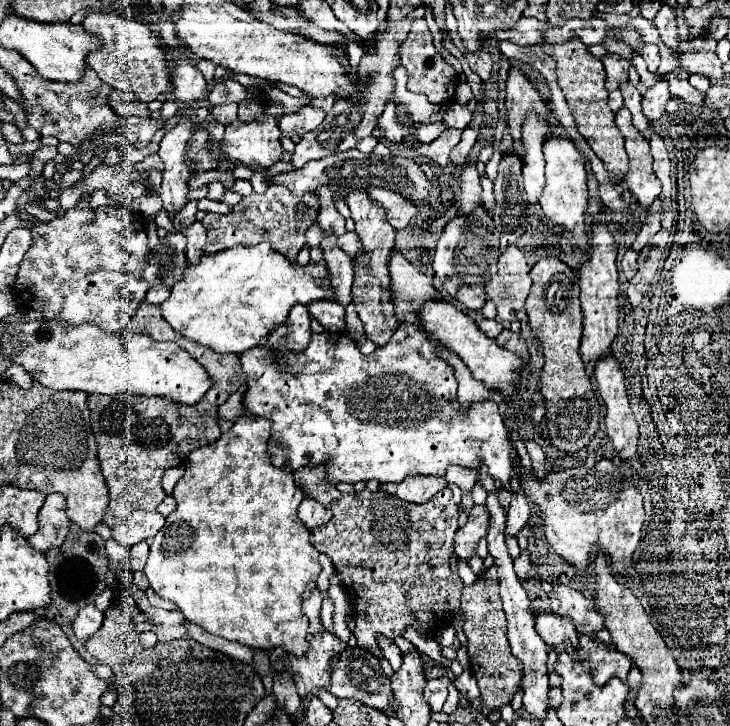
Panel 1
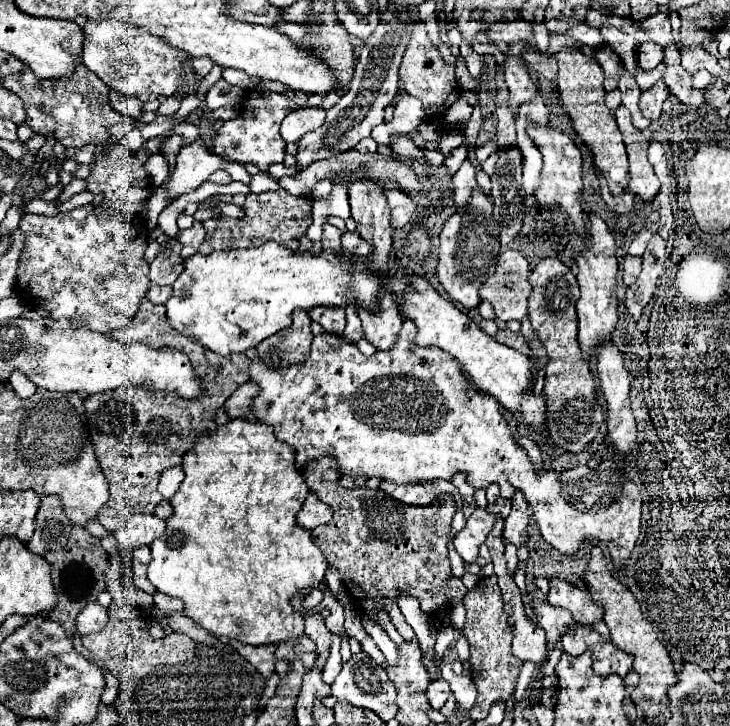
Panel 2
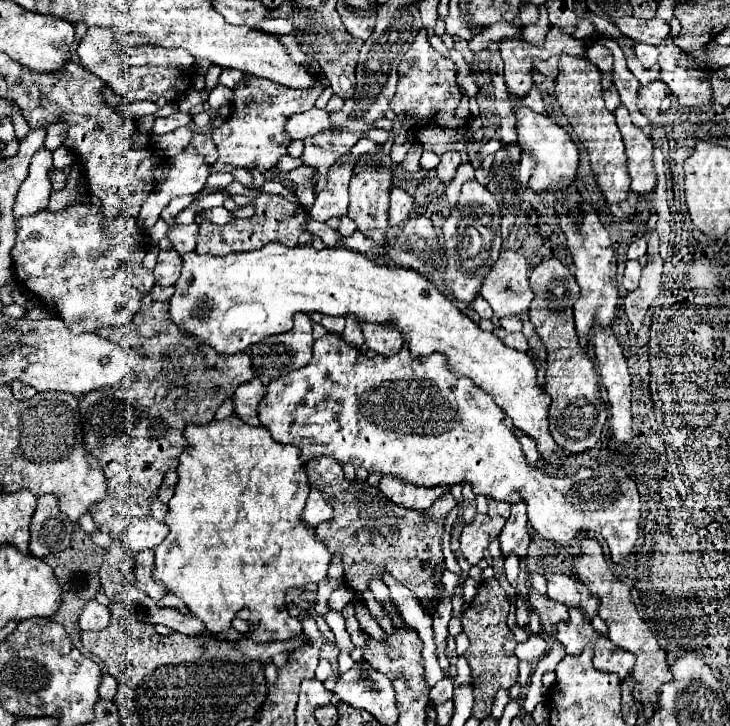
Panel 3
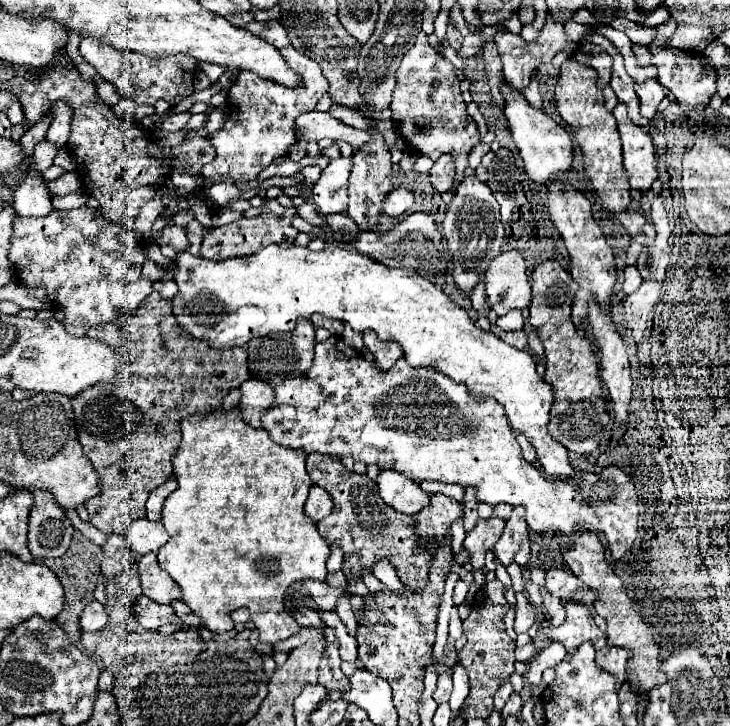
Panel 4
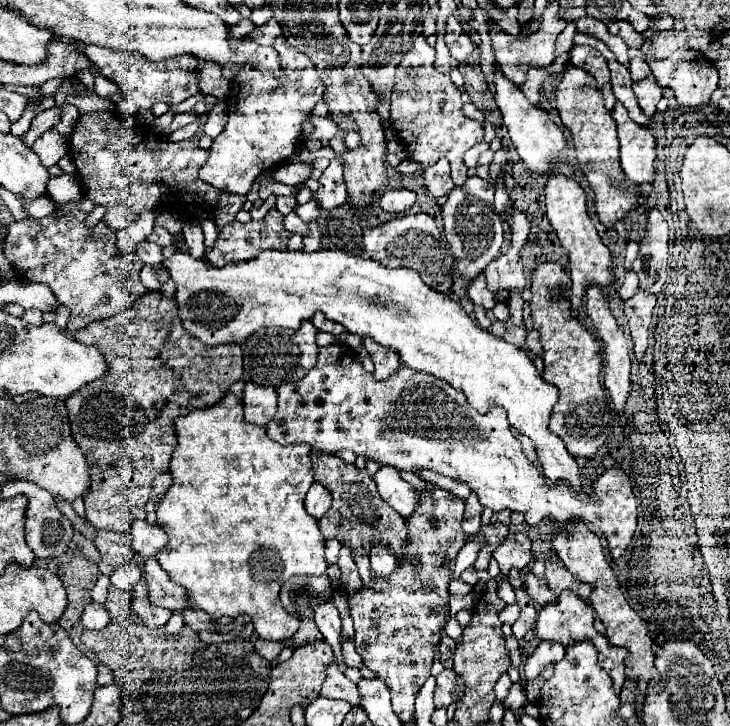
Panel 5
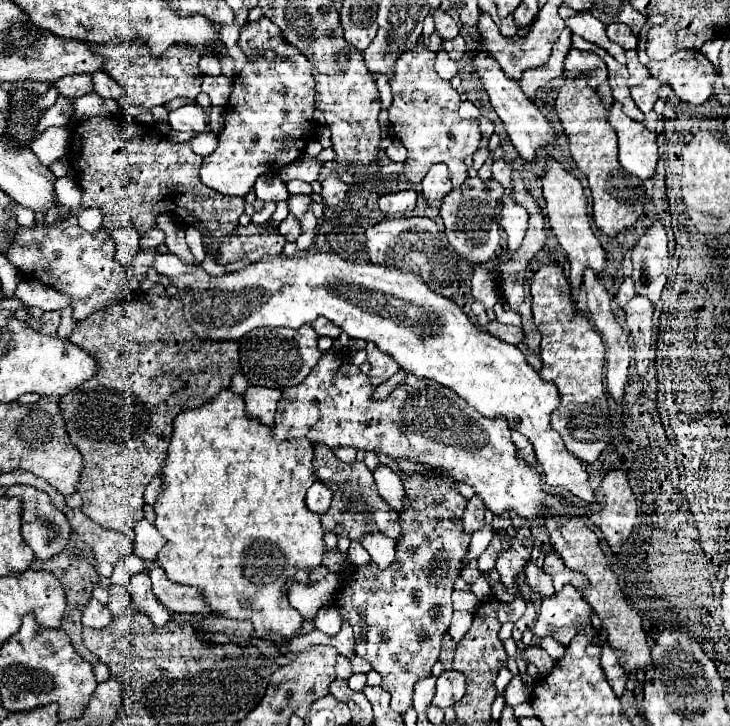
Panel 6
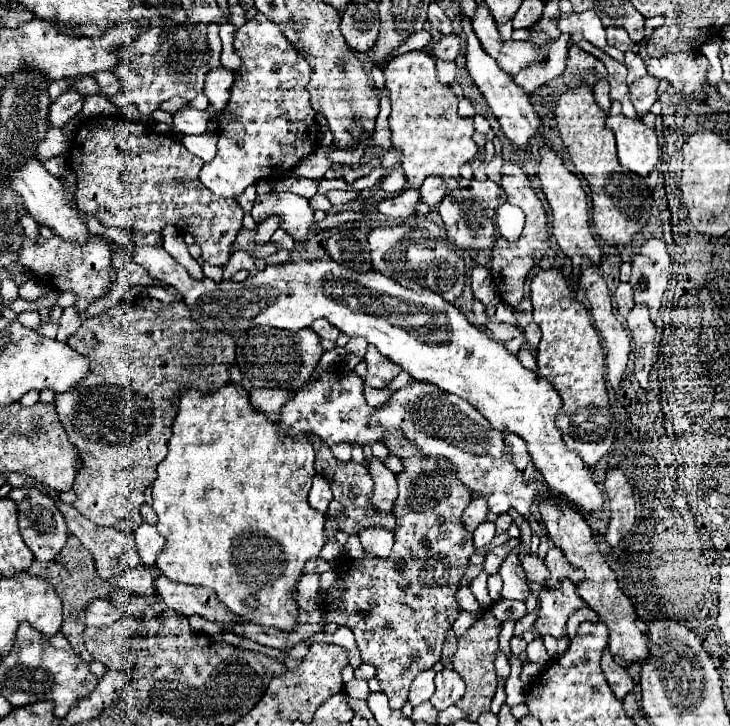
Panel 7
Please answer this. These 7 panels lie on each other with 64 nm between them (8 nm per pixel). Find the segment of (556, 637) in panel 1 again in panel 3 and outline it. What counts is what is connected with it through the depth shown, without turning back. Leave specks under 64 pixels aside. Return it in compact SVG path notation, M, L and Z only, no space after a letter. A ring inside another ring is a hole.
M530 588L528 600L530 600L530 606L536 610L536 614L540 616L542 628L550 636L554 636L556 620L564 620L568 616L568 608L562 606L560 602L556 602L556 600L550 600L546 594L540 594L536 588Z

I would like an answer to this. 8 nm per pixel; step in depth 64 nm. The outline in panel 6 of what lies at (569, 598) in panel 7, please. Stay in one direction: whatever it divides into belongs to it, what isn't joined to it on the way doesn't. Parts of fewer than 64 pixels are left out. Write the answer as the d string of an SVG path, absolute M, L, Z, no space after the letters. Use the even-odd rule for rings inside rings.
M566 584L560 592L542 598L542 606L534 624L534 634L538 638L552 636L560 644L568 646L578 626L590 624L590 612L592 608L582 598L582 594L572 584Z

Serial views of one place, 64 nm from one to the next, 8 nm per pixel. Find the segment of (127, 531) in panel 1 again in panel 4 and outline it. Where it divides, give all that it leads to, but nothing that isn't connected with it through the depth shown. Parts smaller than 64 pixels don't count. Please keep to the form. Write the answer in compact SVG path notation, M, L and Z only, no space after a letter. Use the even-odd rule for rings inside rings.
M136 520L129 526L128 543L136 556L144 556L150 552L156 552L164 542L168 542L168 532L164 530L162 522L150 522L150 520Z

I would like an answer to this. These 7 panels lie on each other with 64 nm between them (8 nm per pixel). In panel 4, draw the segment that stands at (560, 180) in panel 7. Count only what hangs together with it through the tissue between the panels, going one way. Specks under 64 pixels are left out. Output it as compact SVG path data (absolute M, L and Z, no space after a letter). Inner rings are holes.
M552 182L548 186L548 212L550 212L550 220L554 222L556 230L560 232L560 236L568 248L568 254L570 254L568 272L574 278L574 282L580 286L576 290L574 302L572 302L572 320L574 320L574 324L580 326L588 316L588 310L586 310L588 298L596 298L604 310L610 308L610 304L606 300L610 300L612 286L616 282L614 254L612 254L610 246L606 244L600 226L596 224L596 220L592 216L588 198L574 186L564 184L564 182Z

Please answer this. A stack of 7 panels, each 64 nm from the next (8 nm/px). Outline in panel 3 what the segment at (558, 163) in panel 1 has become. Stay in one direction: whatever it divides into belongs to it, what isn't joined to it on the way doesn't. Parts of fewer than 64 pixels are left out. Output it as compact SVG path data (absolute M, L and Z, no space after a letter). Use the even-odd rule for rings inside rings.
M516 104L512 112L516 116L518 146L530 152L536 160L536 168L532 170L532 176L530 176L530 188L534 192L566 188L576 178L576 168L578 168L578 148L570 138L570 134L562 126L558 126L552 118L544 114L536 114L534 110L528 110L522 104Z

